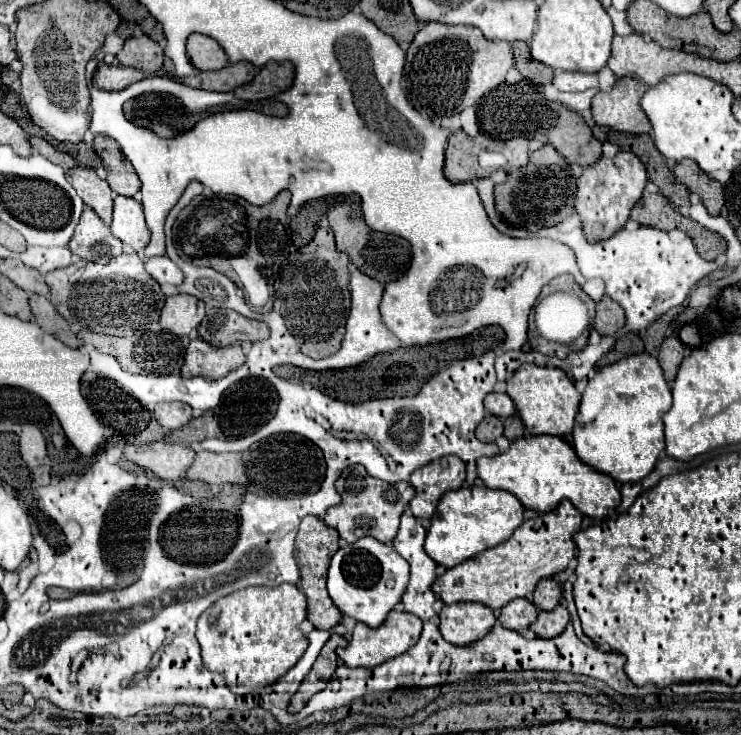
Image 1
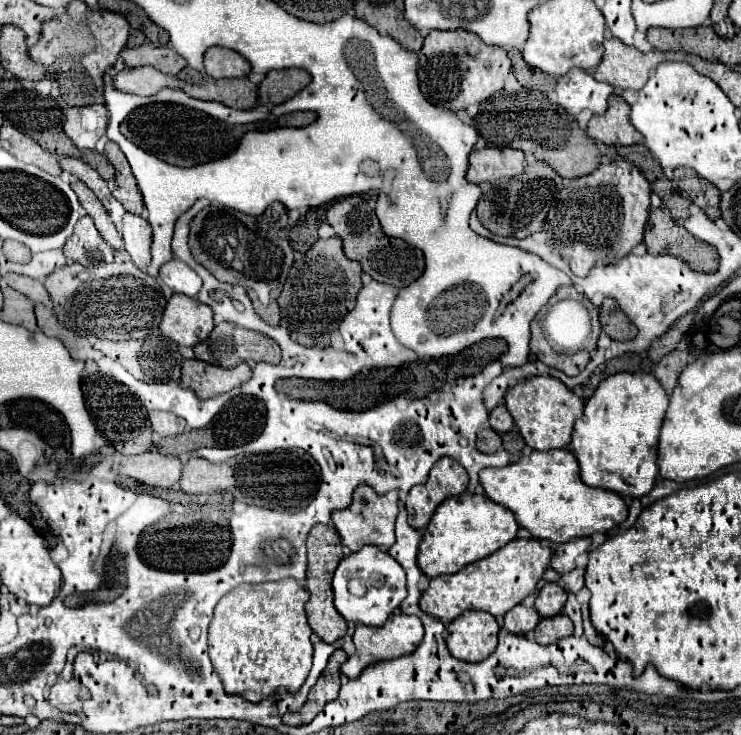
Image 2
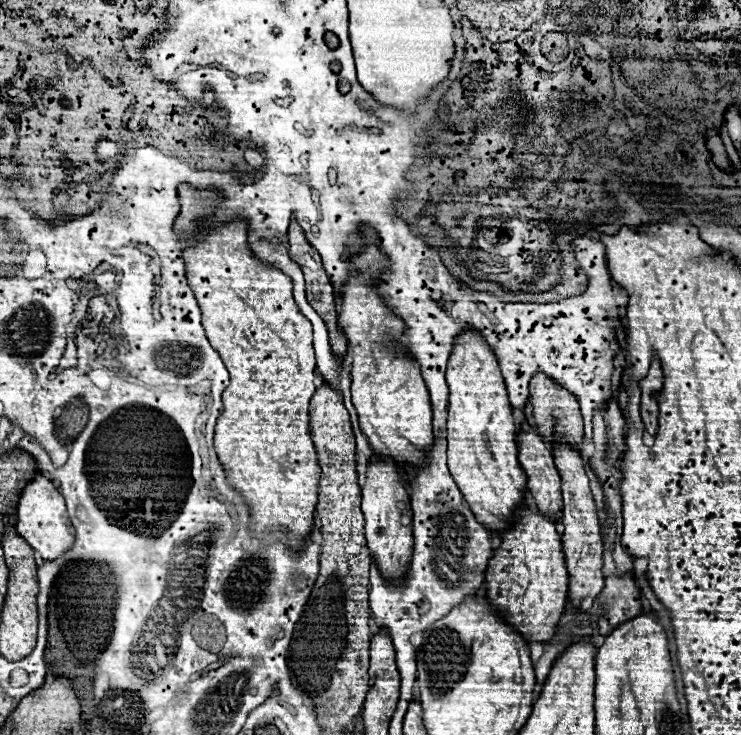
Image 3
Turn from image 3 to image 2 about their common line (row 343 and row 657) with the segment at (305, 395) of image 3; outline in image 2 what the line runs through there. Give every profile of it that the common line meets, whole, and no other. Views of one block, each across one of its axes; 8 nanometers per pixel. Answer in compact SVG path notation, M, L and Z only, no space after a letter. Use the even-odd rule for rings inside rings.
M294 578L266 584L242 584L218 602L214 620L208 630L208 652L226 692L240 694L248 702L260 702L274 694L278 688L284 688L288 692L300 690L312 666L312 628L308 626L304 612L306 602L308 592Z

